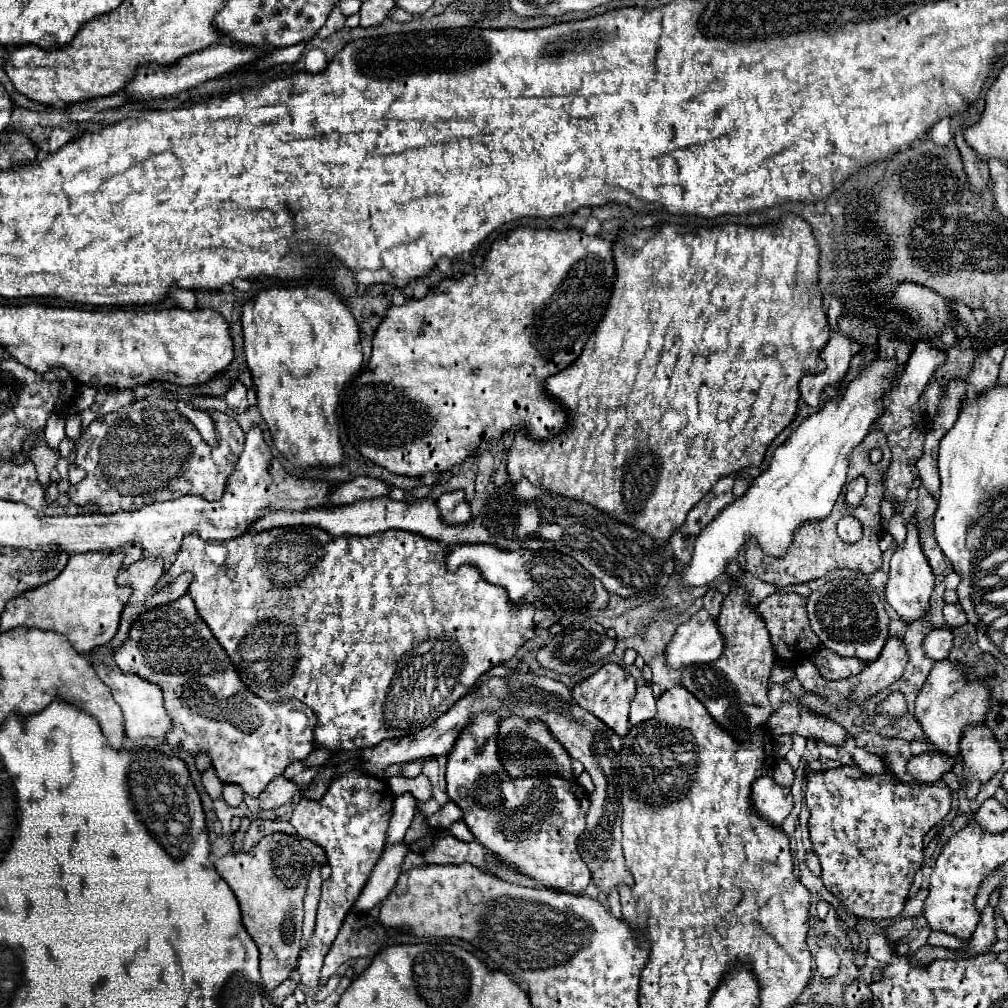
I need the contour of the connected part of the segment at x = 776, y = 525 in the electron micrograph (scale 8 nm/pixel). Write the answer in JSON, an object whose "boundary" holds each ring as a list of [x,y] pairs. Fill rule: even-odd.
{"boundary":[[[874,360],[870,366],[860,370],[860,376],[854,378],[852,382],[848,382],[846,386],[846,394],[838,392],[834,398],[828,398],[826,404],[812,416],[808,416],[792,434],[790,438],[776,448],[770,466],[754,480],[754,484],[748,488],[748,492],[734,500],[728,508],[724,508],[720,512],[720,516],[710,522],[700,536],[696,538],[694,544],[694,552],[692,552],[692,562],[684,568],[680,564],[676,564],[678,570],[682,570],[682,584],[684,586],[704,586],[710,584],[714,578],[718,578],[720,574],[726,572],[726,564],[732,560],[738,560],[738,550],[750,540],[754,538],[758,542],[758,546],[770,554],[770,556],[782,556],[786,552],[786,548],[792,542],[792,532],[802,526],[804,522],[810,520],[822,520],[832,512],[834,502],[840,496],[842,486],[846,484],[846,474],[848,474],[848,454],[864,440],[864,436],[868,434],[870,426],[874,424],[874,420],[880,416],[880,410],[884,410],[884,406],[880,406],[880,402],[884,400],[884,394],[888,394],[888,390],[892,390],[892,386],[896,386],[900,374],[898,374],[898,362],[896,360]]]}

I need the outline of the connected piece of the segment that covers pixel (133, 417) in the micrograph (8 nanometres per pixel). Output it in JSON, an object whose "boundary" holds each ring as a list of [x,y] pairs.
{"boundary":[[[158,394],[136,400],[130,406],[110,412],[98,422],[92,422],[76,442],[76,466],[84,468],[88,476],[68,488],[70,500],[78,506],[94,502],[98,504],[98,510],[102,514],[110,514],[116,510],[136,510],[152,502],[172,500],[186,494],[198,494],[206,500],[220,500],[226,480],[232,474],[238,456],[242,454],[244,432],[234,418],[222,412],[215,411],[210,413],[210,416],[216,422],[218,434],[222,434],[222,442],[218,448],[212,448],[208,442],[204,442],[200,432],[190,422],[182,422],[182,414],[170,398]]]}

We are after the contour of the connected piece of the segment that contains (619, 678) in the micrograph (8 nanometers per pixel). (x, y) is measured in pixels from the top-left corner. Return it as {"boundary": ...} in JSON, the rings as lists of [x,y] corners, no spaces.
{"boundary":[[[604,664],[596,674],[578,682],[570,692],[580,708],[592,712],[606,726],[610,726],[618,736],[624,736],[628,732],[628,710],[636,694],[636,684],[634,678],[620,664]]]}

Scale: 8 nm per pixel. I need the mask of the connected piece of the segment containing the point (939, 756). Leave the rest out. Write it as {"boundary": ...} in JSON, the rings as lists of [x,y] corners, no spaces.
{"boundary":[[[938,750],[912,756],[910,764],[908,764],[910,776],[916,782],[924,782],[924,784],[940,780],[946,772],[952,772],[952,768],[954,768],[954,760]]]}

